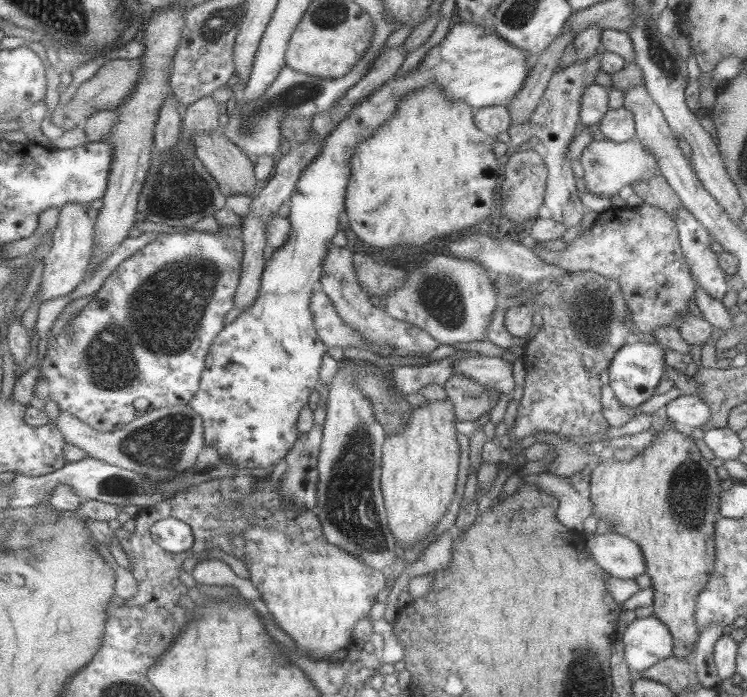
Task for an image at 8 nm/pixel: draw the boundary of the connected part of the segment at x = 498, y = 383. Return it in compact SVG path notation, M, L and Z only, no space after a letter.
M479 355L476 358L459 358L453 362L453 375L465 375L481 386L499 393L511 393L513 377L511 364L500 358Z

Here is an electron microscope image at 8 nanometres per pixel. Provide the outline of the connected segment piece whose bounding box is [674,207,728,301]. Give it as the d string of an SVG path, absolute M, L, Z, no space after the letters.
M676 208L674 223L692 278L713 300L721 301L728 288L723 279L725 272L717 266L716 254L707 247L712 238L686 208Z

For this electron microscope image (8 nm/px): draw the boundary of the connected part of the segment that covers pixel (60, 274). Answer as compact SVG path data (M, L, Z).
M68 202L60 208L58 222L53 232L52 248L45 255L45 266L39 284L39 306L47 300L59 296L69 296L88 276L94 254L96 223L87 216L86 205L80 202Z

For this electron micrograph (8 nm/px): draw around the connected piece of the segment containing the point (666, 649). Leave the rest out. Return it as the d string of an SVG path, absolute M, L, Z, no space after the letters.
M654 616L635 617L619 639L623 643L623 657L633 676L672 655L672 636Z

